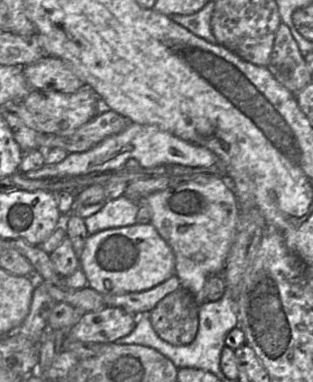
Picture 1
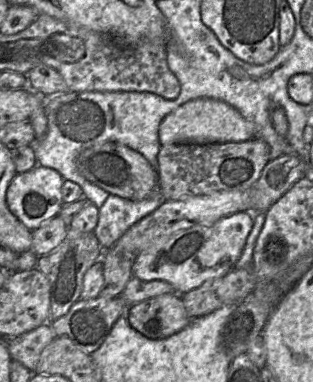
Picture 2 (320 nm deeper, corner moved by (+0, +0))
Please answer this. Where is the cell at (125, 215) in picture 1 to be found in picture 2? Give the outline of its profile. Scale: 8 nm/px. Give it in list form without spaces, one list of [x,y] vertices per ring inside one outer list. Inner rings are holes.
[[[110,194],[99,208],[99,219],[94,229],[103,252],[111,248],[115,242],[135,223],[151,214],[165,202],[152,195],[143,200],[130,200]]]

